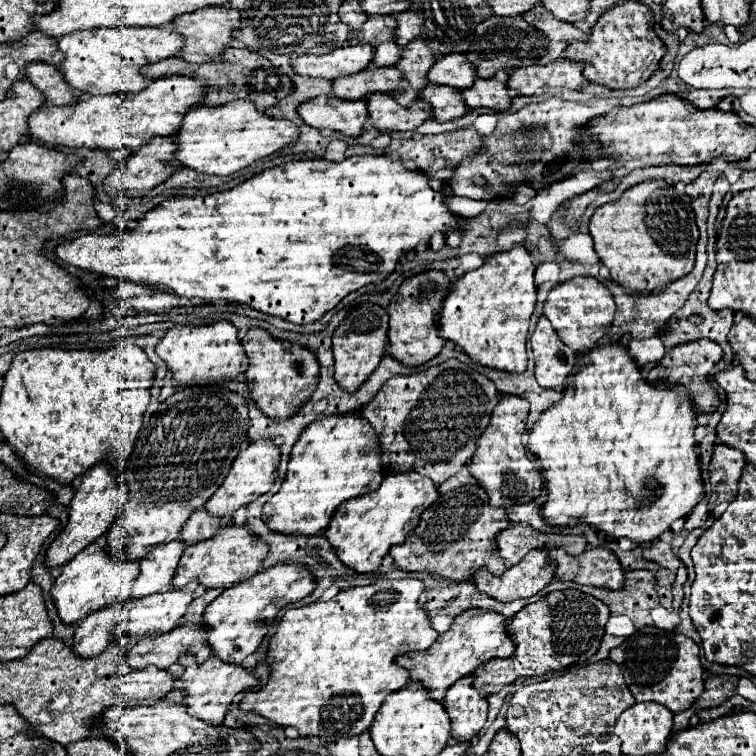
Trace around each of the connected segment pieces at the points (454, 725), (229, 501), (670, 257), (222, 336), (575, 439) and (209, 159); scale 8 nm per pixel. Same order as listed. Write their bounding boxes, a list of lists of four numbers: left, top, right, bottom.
[[443,675,487,741],[207,437,281,517],[589,179,699,293],[155,321,249,385],[527,341,703,545],[175,101,299,175]]

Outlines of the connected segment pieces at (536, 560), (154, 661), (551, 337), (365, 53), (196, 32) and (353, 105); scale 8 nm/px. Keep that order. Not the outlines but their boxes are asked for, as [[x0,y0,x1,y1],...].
[[473,549,555,601],[127,623,211,669],[531,317,575,387],[291,45,373,79],[167,5,241,63],[297,95,367,137]]

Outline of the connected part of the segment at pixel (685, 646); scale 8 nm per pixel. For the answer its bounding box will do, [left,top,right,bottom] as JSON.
[609,627,703,713]

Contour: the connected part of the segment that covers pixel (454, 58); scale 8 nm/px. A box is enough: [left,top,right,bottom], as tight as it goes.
[427,53,475,89]

